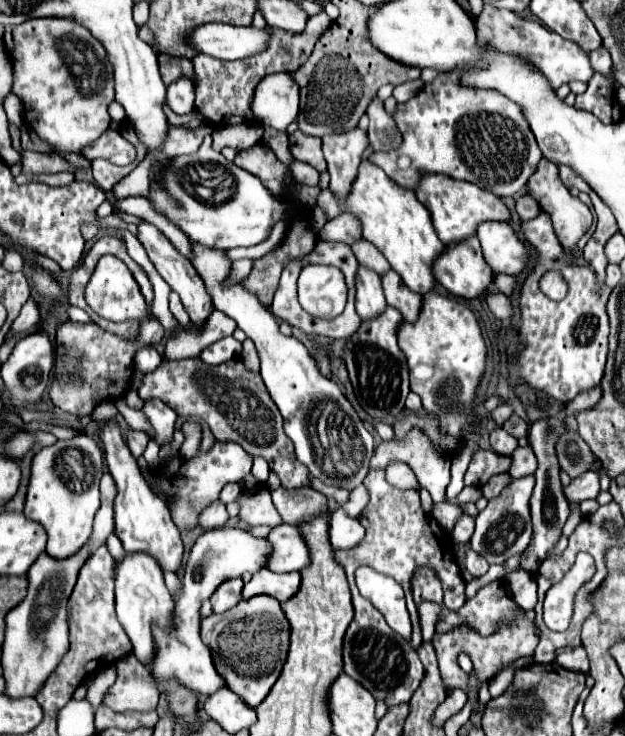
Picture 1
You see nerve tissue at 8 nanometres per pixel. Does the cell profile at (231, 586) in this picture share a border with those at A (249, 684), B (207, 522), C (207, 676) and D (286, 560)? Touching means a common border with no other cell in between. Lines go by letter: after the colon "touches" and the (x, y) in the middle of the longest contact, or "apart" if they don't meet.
A: touches (228, 609)
B: apart
C: touches (222, 582)
D: apart

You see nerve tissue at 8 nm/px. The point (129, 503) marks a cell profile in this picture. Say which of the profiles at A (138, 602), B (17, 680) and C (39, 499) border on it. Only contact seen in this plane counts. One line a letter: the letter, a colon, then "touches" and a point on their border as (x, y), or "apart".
A: touches (149, 555)
B: touches (114, 497)
C: touches (102, 452)

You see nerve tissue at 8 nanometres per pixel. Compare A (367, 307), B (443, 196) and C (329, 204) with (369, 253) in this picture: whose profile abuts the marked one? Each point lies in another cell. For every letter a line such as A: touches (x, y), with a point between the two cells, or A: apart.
A: touches (369, 268)
B: apart
C: touches (378, 250)

